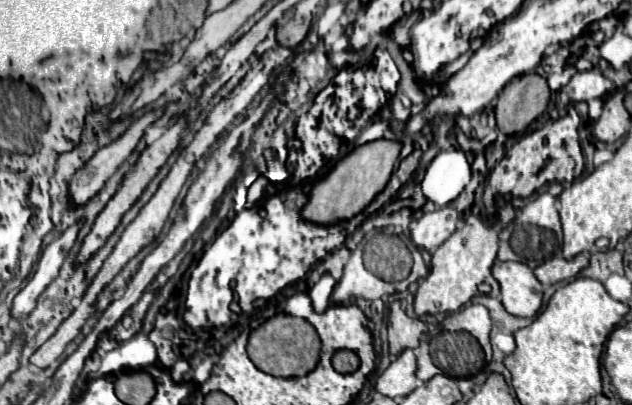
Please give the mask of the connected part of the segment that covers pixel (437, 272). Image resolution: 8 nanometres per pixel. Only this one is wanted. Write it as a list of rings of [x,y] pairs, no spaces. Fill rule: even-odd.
[[[478,217],[466,219],[466,225],[452,233],[434,253],[428,277],[414,295],[416,315],[438,315],[458,311],[464,303],[478,295],[478,285],[490,275],[498,251],[498,227],[486,227]],[[464,241],[464,245],[462,245]]]

